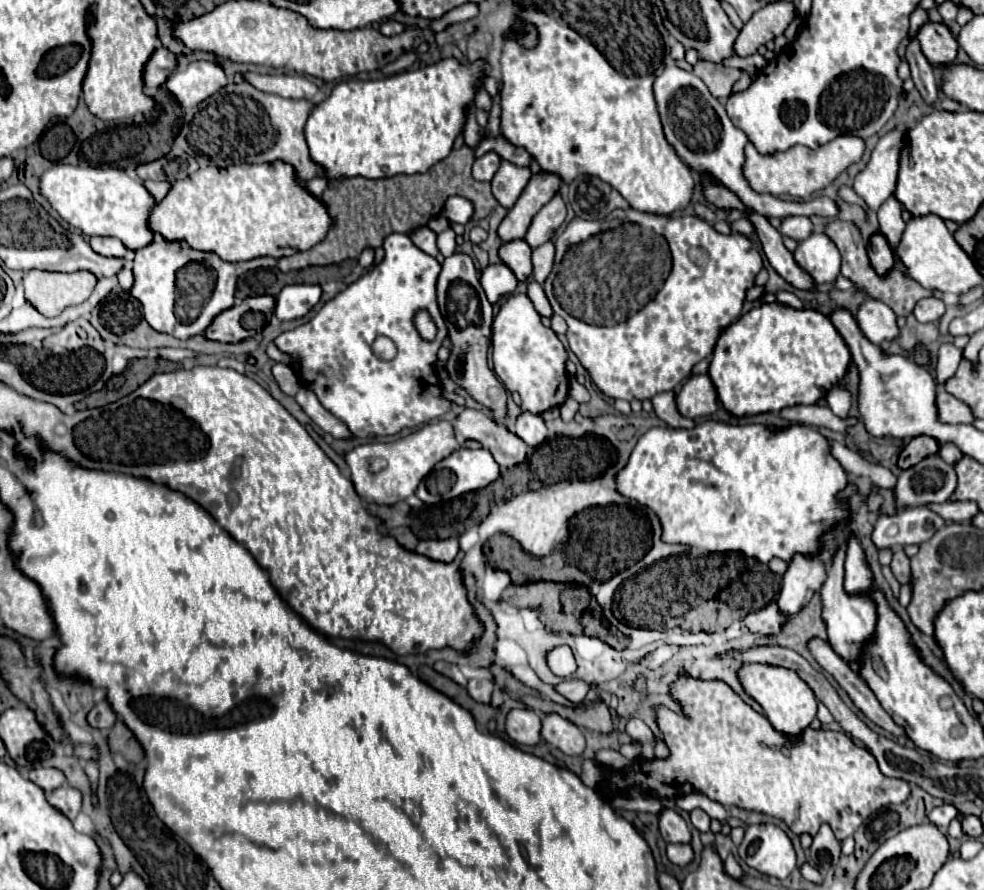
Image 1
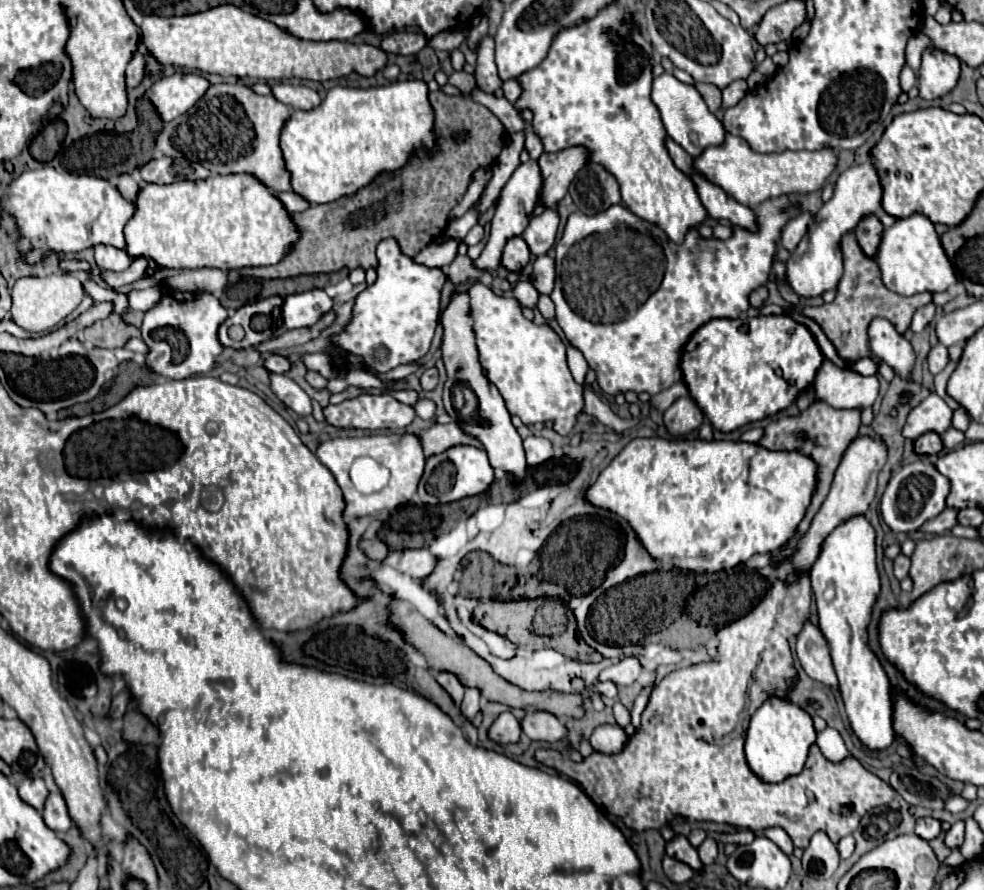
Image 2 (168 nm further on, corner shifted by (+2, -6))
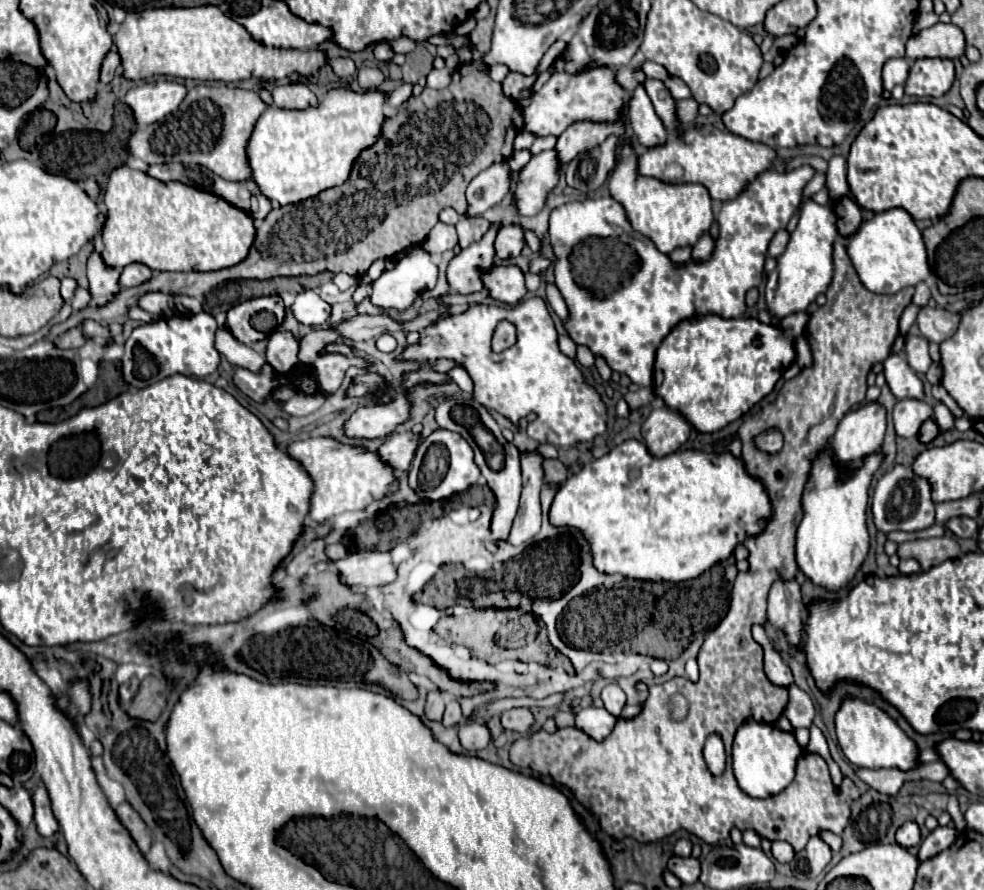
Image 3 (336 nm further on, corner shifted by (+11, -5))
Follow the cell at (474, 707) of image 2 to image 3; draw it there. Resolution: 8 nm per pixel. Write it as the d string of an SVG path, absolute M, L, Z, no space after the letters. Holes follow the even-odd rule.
M449 698L447 702L447 708L445 708L445 716L443 716L443 724L445 726L457 726L461 724L463 716L461 716L461 706L455 698Z

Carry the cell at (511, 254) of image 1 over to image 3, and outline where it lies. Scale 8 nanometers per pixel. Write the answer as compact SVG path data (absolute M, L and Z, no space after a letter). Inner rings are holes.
M501 226L497 240L495 240L495 252L501 260L511 260L521 254L525 246L523 240L523 228L519 226Z

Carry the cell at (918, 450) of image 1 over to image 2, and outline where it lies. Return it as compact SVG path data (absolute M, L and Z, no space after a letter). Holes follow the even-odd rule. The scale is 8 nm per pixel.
M928 431L926 435L922 435L922 437L916 439L914 449L920 455L936 455L936 453L940 453L944 449L944 445L942 445L940 435L934 435L934 431Z

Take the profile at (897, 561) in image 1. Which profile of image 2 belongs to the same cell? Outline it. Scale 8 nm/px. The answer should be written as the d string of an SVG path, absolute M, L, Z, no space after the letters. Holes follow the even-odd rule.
M898 555L896 559L894 559L894 575L902 581L904 577L908 577L908 571L910 571L910 557L906 557L906 555Z

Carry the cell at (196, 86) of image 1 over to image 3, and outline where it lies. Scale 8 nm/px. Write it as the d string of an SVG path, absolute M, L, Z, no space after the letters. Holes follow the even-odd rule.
M155 80L135 86L127 92L125 102L131 106L137 124L153 124L175 112L183 102L187 88L179 82Z

